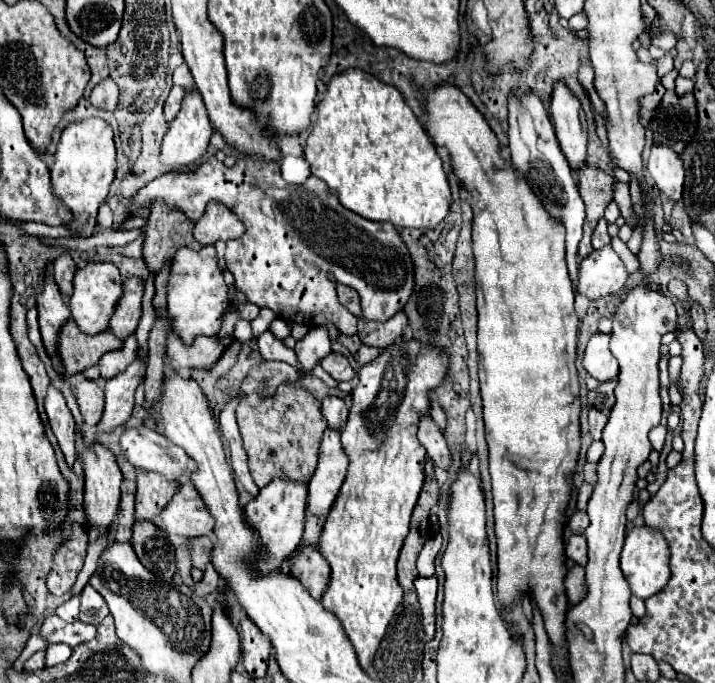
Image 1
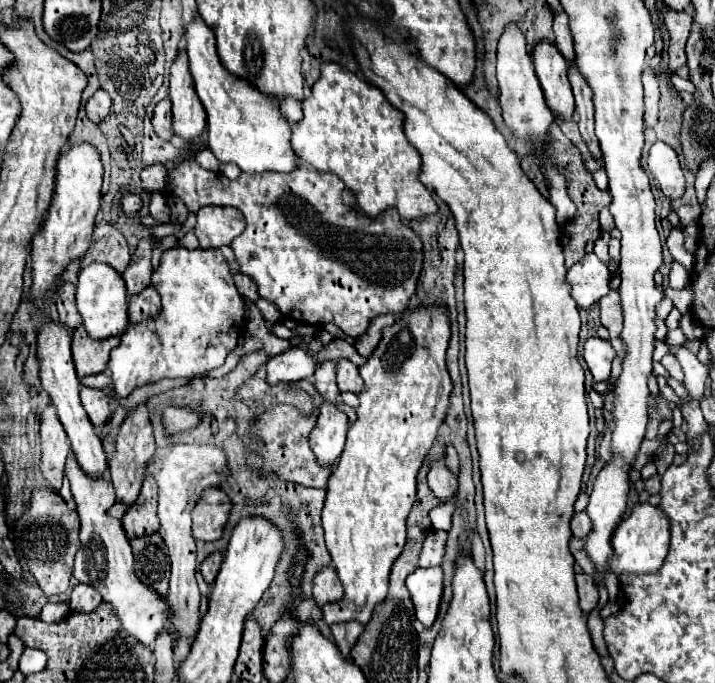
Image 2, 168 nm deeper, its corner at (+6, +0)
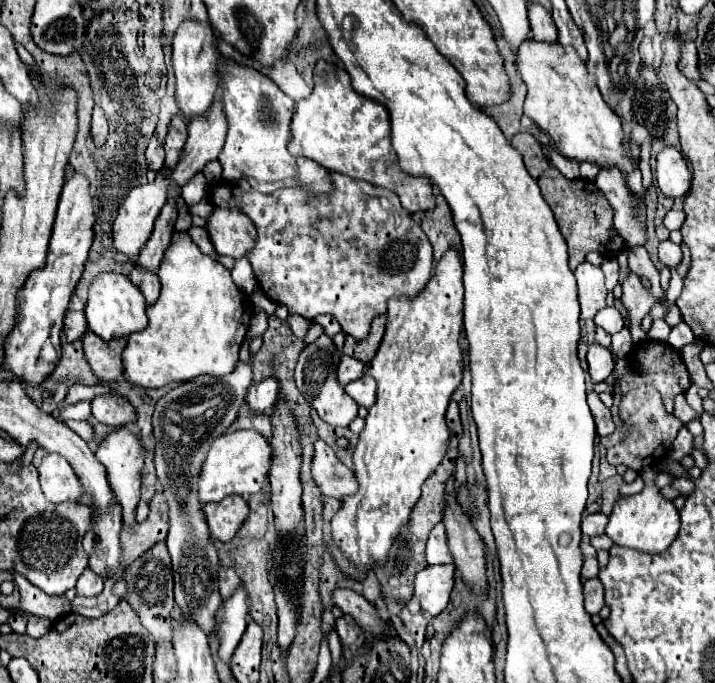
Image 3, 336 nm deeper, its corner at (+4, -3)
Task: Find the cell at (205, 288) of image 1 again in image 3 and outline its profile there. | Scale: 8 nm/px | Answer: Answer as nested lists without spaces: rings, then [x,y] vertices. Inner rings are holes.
[[[175,233],[159,267],[161,295],[153,307],[147,307],[149,325],[129,335],[123,349],[123,379],[131,385],[159,389],[169,383],[187,383],[199,375],[223,377],[233,373],[239,361],[239,349],[247,333],[247,297],[233,283],[229,269],[219,261],[203,255],[187,233]]]

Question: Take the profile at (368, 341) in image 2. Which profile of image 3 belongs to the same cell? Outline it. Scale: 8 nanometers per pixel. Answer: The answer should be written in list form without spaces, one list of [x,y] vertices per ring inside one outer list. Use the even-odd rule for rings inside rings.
[[[377,315],[371,323],[371,333],[367,339],[363,341],[357,341],[353,337],[345,337],[345,355],[349,357],[355,357],[363,363],[369,363],[373,359],[373,355],[377,353],[379,345],[381,345],[381,339],[383,339],[383,331],[385,331],[385,323],[387,323],[387,315]]]

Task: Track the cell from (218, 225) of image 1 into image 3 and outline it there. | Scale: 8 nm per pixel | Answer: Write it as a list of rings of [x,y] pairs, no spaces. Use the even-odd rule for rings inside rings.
[[[213,209],[205,229],[215,251],[233,259],[243,257],[255,241],[255,225],[239,209]]]

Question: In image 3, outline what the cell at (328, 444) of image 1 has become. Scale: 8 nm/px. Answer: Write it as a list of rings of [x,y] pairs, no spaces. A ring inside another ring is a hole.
[[[321,335],[317,341],[313,341],[311,345],[307,345],[303,349],[299,363],[297,363],[297,369],[295,369],[295,381],[297,381],[297,389],[301,393],[313,393],[311,405],[315,407],[315,411],[319,413],[319,417],[325,423],[337,425],[337,427],[349,427],[349,423],[357,417],[357,403],[337,383],[335,369],[337,369],[339,359],[341,359],[341,355],[339,355],[337,347],[333,345],[331,337]]]

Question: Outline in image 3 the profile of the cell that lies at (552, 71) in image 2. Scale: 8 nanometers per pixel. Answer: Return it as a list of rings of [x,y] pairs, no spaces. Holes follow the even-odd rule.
[[[529,3],[529,23],[531,23],[531,35],[539,43],[555,45],[559,41],[555,21],[549,11],[545,11],[537,3]]]

